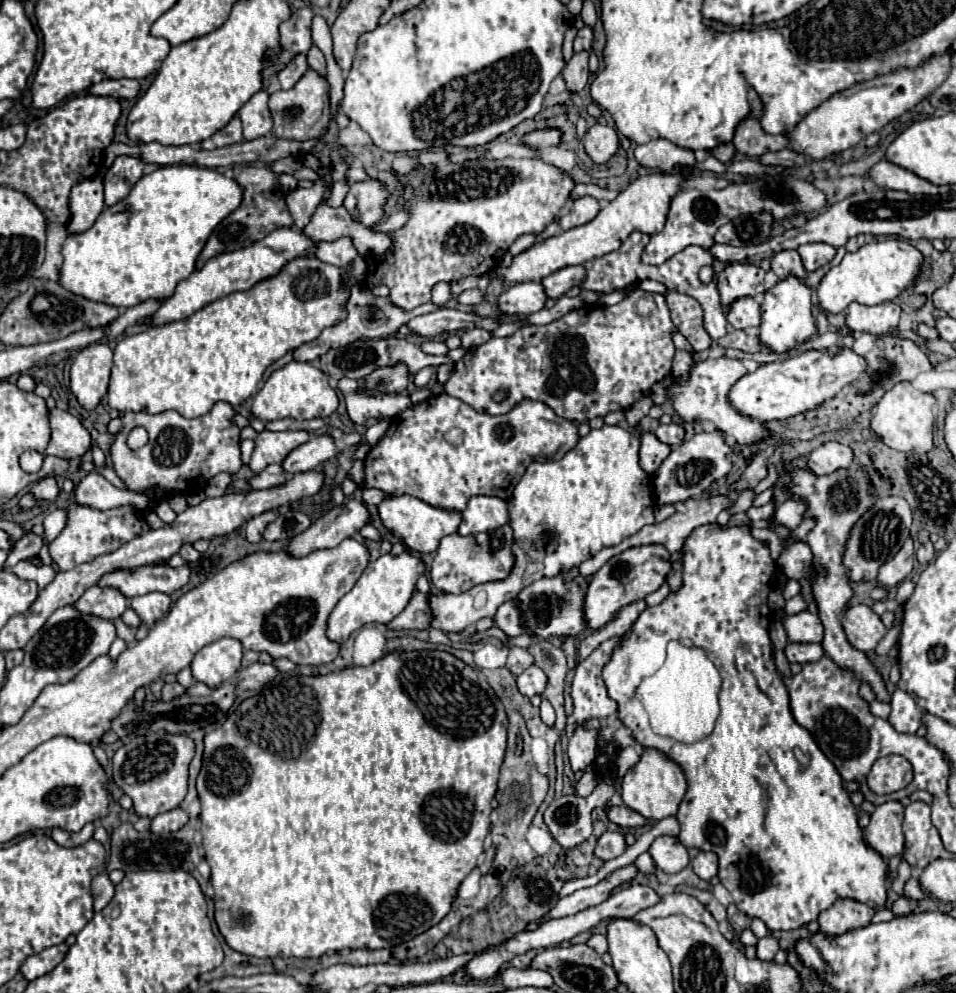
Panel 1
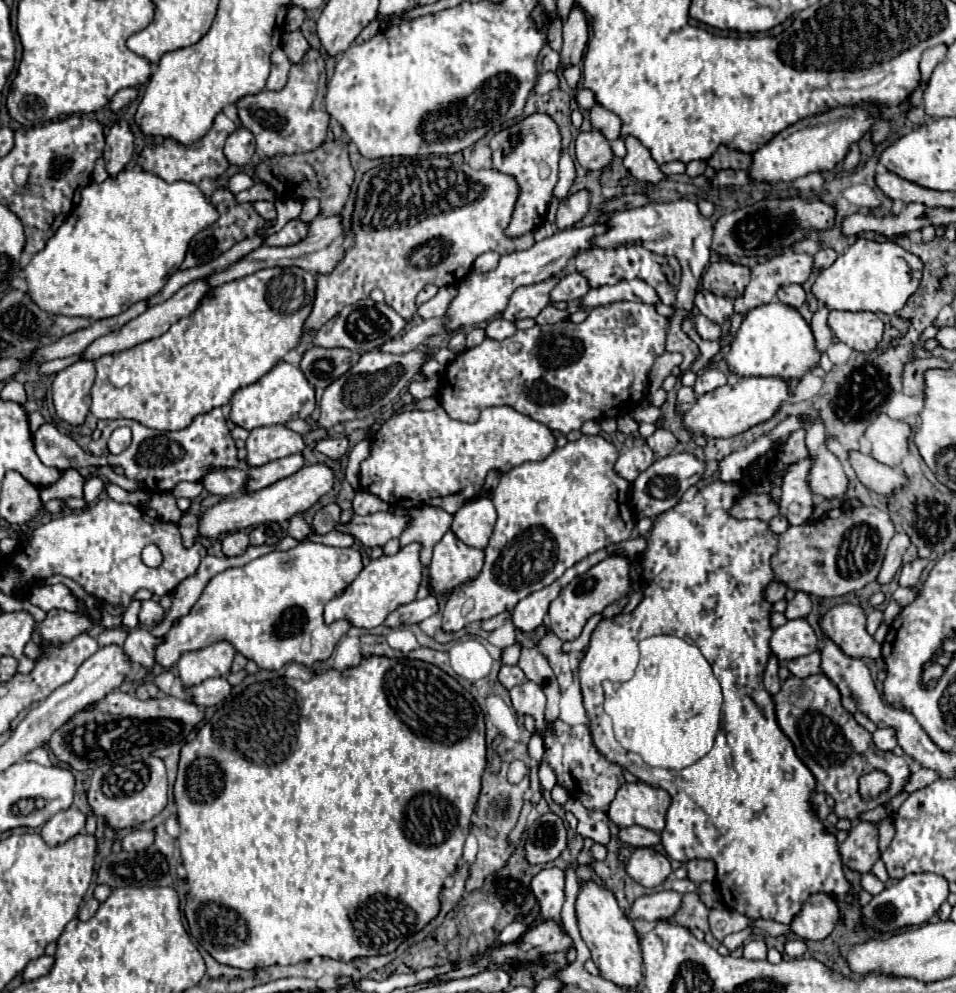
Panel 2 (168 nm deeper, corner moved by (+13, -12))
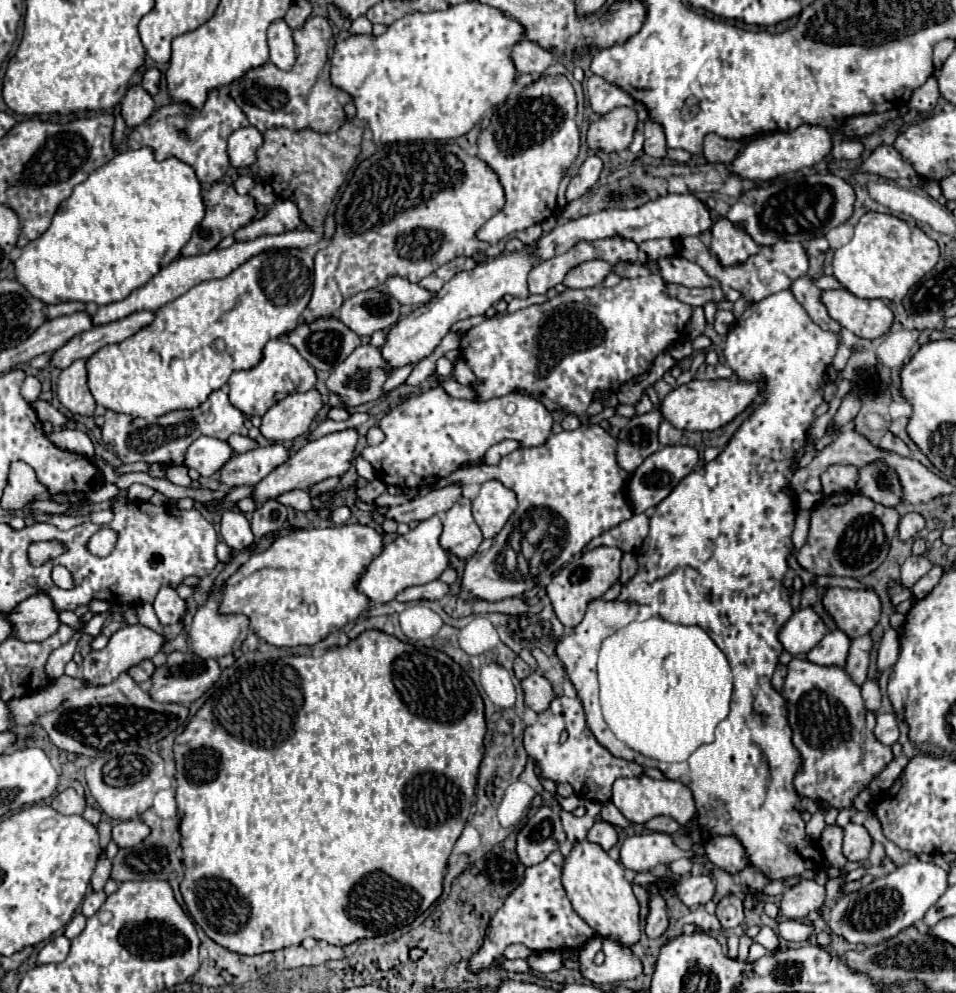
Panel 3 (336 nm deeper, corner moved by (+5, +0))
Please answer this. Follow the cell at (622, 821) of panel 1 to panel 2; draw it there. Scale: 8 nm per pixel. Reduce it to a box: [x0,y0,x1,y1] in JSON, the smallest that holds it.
[618,826,660,846]

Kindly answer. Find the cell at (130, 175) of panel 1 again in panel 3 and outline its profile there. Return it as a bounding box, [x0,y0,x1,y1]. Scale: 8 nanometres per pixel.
[122,84,154,128]

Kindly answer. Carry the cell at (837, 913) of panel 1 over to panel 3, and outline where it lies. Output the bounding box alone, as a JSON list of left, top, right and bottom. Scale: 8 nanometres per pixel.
[780,880,826,920]

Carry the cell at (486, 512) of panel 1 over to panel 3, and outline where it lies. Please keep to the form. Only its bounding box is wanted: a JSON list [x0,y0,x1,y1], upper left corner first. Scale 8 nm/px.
[472,480,516,538]

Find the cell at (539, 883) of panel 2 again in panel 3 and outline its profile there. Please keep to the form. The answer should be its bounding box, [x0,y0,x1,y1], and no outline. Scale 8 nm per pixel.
[468,852,596,974]

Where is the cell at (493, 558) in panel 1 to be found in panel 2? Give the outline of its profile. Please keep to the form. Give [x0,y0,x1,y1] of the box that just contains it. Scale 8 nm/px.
[428,532,484,594]

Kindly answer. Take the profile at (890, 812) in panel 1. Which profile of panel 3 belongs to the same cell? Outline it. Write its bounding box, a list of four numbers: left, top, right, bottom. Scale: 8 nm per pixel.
[842,824,872,862]

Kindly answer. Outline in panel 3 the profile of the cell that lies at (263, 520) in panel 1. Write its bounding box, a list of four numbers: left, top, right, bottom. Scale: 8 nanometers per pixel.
[220,510,254,550]

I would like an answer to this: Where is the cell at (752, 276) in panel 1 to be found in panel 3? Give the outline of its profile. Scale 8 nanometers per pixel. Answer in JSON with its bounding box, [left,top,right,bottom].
[710,216,760,266]

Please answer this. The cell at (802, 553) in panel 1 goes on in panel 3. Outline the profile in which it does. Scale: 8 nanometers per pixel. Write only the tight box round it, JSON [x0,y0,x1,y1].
[796,494,898,578]

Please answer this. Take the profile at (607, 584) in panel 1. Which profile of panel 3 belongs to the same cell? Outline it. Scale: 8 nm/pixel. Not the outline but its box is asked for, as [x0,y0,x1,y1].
[546,546,622,628]

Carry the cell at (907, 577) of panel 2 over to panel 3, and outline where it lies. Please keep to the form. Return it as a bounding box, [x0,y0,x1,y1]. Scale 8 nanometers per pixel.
[900,556,932,588]

